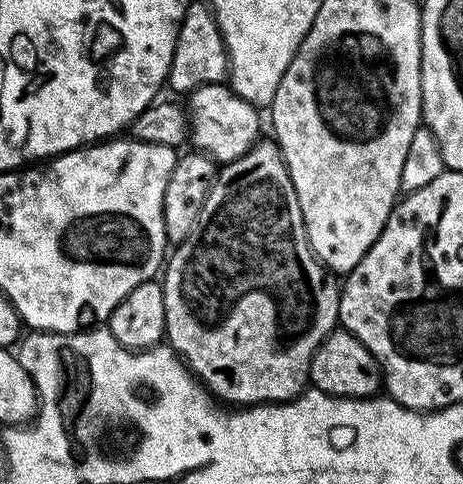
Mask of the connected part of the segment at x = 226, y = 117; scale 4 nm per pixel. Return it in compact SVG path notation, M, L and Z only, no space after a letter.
M216 82L200 86L187 98L189 138L200 153L210 155L214 162L233 162L257 145L261 130L258 107L240 98L228 85Z

